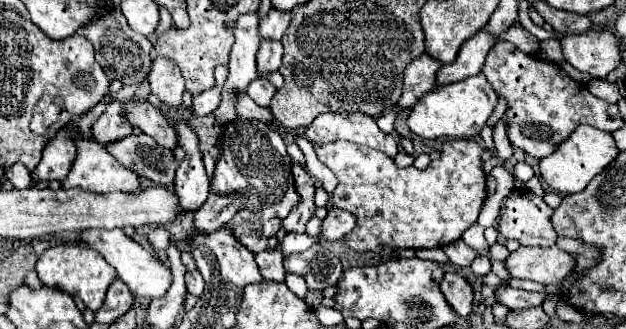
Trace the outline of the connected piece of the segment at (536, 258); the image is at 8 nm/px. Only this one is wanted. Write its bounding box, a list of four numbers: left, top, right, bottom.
[507,247,575,285]

